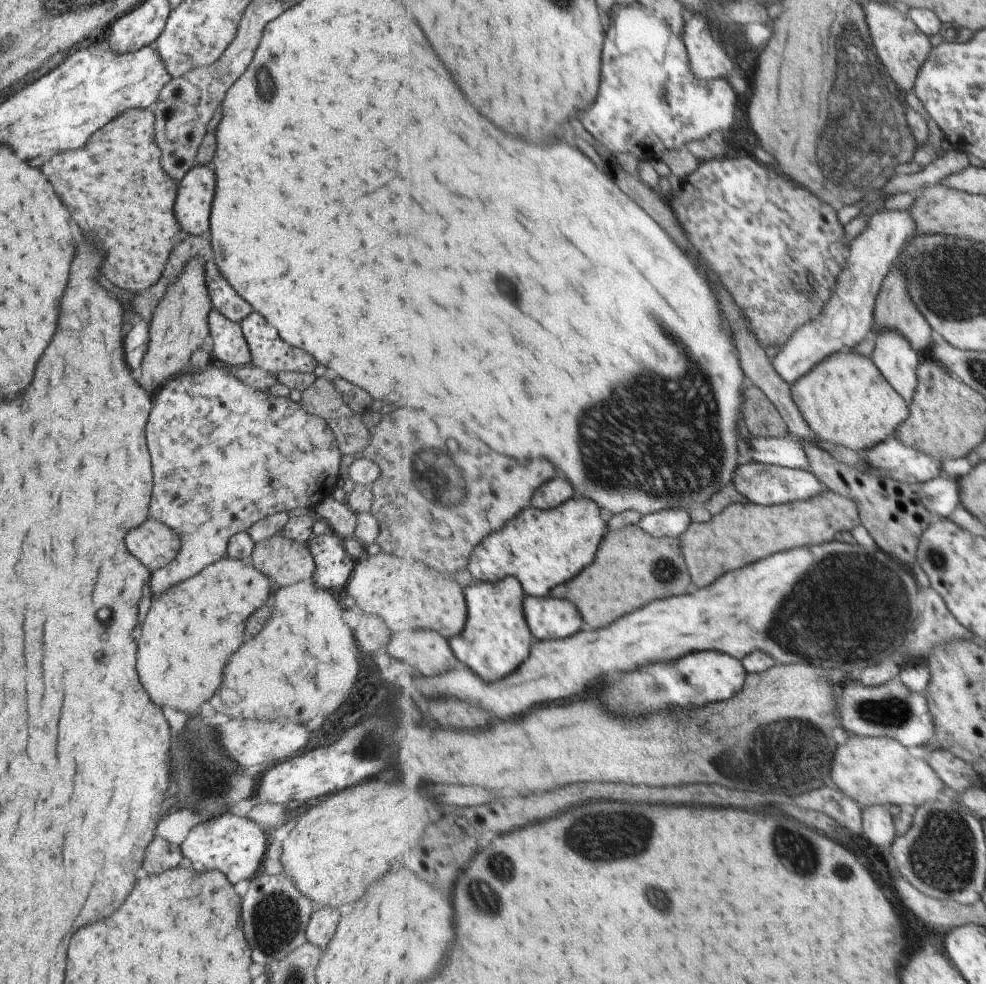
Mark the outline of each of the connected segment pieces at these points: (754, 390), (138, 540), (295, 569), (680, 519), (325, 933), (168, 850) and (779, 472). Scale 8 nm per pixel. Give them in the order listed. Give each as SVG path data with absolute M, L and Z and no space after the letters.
M748 384L742 396L743 422L751 437L791 435L782 413L761 387Z
M151 519L125 536L125 548L153 572L175 558L180 538L167 525Z
M280 534L254 543L248 561L268 578L272 590L298 582L309 582L315 570L307 546Z
M669 508L663 512L655 512L641 520L641 526L653 534L661 537L678 537L685 532L691 524L691 514L687 508Z
M331 908L313 910L304 930L304 940L319 950L325 950L337 924L337 912Z
M154 836L154 839L147 845L143 858L143 872L147 876L157 876L165 870L179 867L182 854L177 845L169 844L162 838Z
M743 461L734 472L734 478L733 485L739 488L739 492L744 494L749 501L758 505L782 505L793 503L795 500L813 499L826 490L818 476L810 471L758 463L757 461Z

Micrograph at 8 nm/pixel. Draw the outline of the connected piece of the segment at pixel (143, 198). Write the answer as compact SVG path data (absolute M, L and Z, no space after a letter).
M129 109L123 111L122 114L118 114L114 119L106 122L98 131L95 131L89 136L80 149L73 149L71 154L67 154L67 151L59 151L58 154L54 153L51 156L51 170L49 170L49 162L41 164L39 170L43 172L43 176L47 178L47 182L49 182L49 172L51 172L51 186L55 188L57 196L61 198L61 202L69 208L71 218L73 218L73 222L79 226L81 234L83 234L83 236L89 236L89 238L91 238L91 244L97 240L97 248L103 252L103 260L101 260L99 272L101 272L113 286L123 288L123 290L131 290L131 292L139 292L139 290L149 288L159 278L166 263L166 258L170 254L171 247L177 244L177 240L179 236L182 236L182 232L172 211L177 182L171 180L171 177L168 177L161 168L160 150L154 141L154 116L151 112L146 109Z

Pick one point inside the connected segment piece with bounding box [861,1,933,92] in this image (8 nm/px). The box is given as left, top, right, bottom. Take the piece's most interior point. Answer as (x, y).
(904, 48)

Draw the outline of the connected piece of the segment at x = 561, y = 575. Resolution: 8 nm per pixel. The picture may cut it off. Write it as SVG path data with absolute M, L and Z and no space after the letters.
M573 498L555 510L527 508L507 523L507 528L492 532L474 550L468 570L474 582L495 582L517 576L531 596L549 596L559 584L575 578L583 568L593 564L599 544L609 532L601 508L591 498Z

